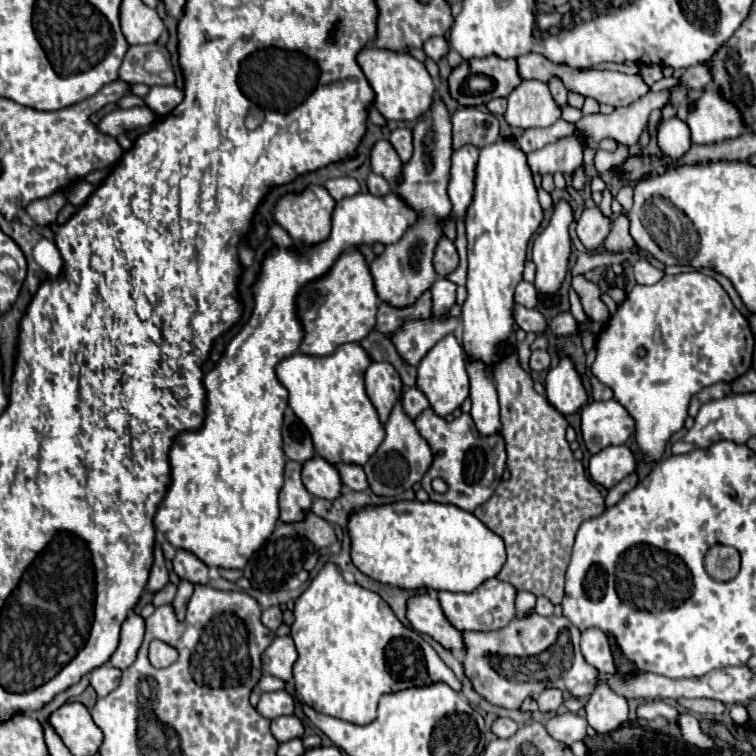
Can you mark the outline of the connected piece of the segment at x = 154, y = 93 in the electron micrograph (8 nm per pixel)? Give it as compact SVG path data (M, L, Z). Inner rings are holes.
M168 85L168 87L150 87L144 101L156 115L166 115L182 101L182 97L184 97L182 89Z

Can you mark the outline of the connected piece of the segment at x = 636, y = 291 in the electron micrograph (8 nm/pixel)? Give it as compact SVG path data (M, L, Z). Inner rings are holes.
M688 271L678 275L664 275L654 285L634 285L626 299L618 305L616 313L610 317L608 325L596 337L596 359L592 363L592 373L612 389L614 399L632 415L634 419L634 437L638 451L646 463L660 461L666 449L666 441L674 431L684 427L688 415L690 397L710 387L714 383L726 381L732 383L752 367L752 349L754 335L746 317L734 307L728 293L720 283L704 275L702 271ZM656 327L664 333L664 345L654 343L652 335ZM638 347L646 349L644 357L638 357Z

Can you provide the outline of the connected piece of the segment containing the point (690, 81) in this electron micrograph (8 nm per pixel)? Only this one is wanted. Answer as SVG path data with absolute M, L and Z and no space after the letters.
M704 63L696 67L688 67L684 71L676 71L676 73L680 73L682 85L686 85L688 89L704 89L710 85L710 73L704 67Z

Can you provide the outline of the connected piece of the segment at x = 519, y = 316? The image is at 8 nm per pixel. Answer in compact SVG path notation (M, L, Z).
M516 305L514 315L516 315L516 323L524 331L532 331L532 333L546 333L548 331L548 321L538 309L526 309L526 307Z

